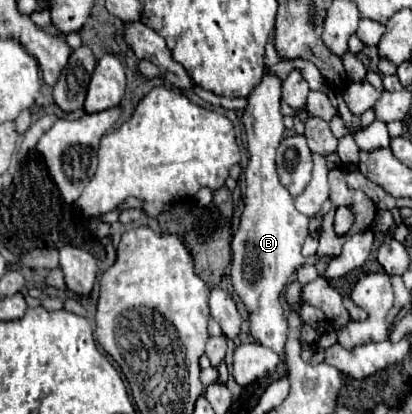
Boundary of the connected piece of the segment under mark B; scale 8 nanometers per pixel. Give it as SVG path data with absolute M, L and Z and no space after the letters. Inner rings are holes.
M273 43L265 51L265 73L261 81L253 87L247 97L247 107L243 111L243 125L247 133L249 147L249 165L245 169L247 193L245 209L241 215L241 225L233 237L233 263L231 263L231 283L245 307L249 309L251 335L265 347L271 347L275 353L285 351L287 341L287 319L281 293L289 283L289 277L295 269L305 263L301 255L301 245L309 235L307 225L309 217L299 213L293 205L293 197L283 185L279 185L279 175L275 171L275 151L285 137L283 113L281 113L281 77L269 69L279 63L279 55Z

